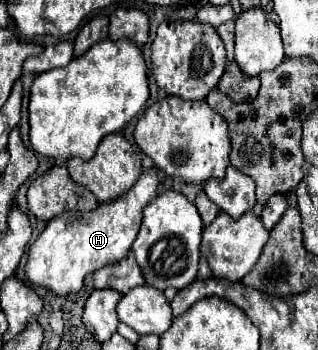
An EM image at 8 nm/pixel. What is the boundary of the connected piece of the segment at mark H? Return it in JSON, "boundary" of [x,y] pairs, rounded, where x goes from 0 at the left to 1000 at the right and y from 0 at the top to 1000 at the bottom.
{"boundary":[[[478,477],[472,489],[447,489],[428,529],[377,569],[358,569],[346,580],[314,580],[314,591],[289,609],[201,603],[201,614],[182,614],[164,631],[151,631],[145,654],[119,671],[119,683],[94,706],[88,751],[75,769],[82,797],[101,814],[138,820],[189,849],[245,837],[258,826],[258,803],[270,786],[333,757],[358,757],[365,746],[384,746],[403,729],[415,689],[428,683],[440,654],[447,603],[491,557],[491,534],[497,534],[497,506],[491,483]]]}

